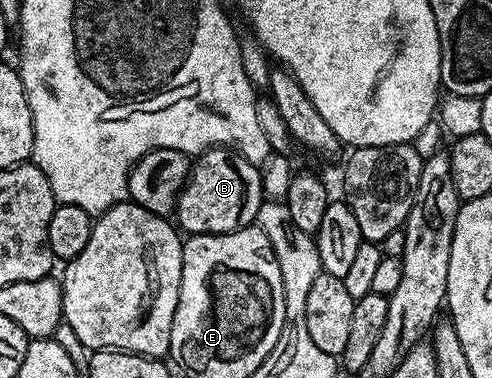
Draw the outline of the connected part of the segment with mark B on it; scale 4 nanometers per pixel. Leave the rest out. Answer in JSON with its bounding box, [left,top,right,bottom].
[175,148,263,236]

